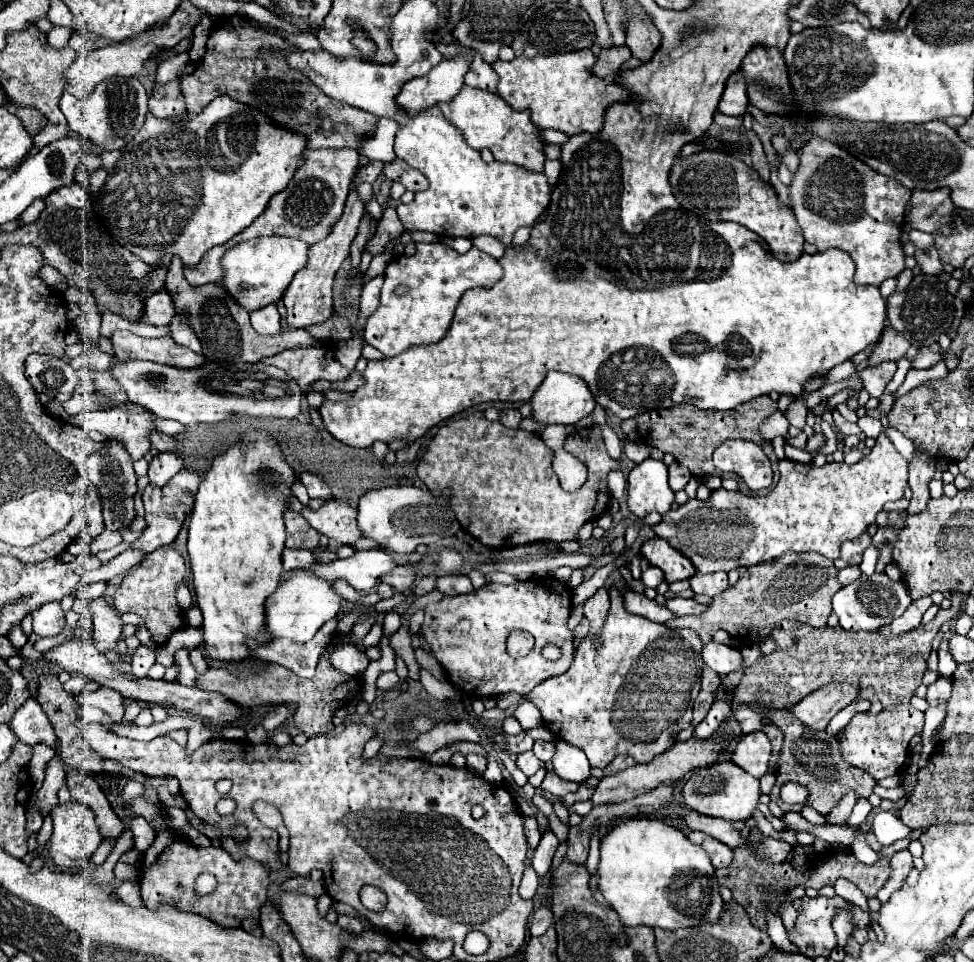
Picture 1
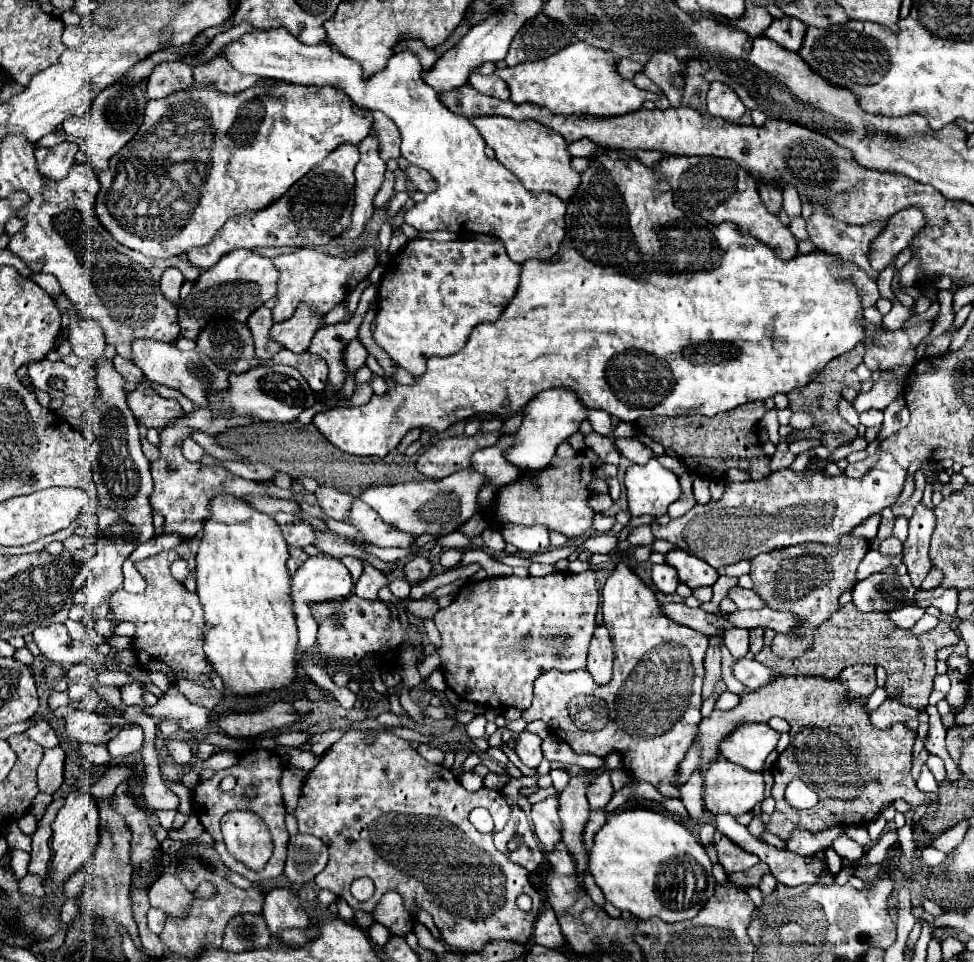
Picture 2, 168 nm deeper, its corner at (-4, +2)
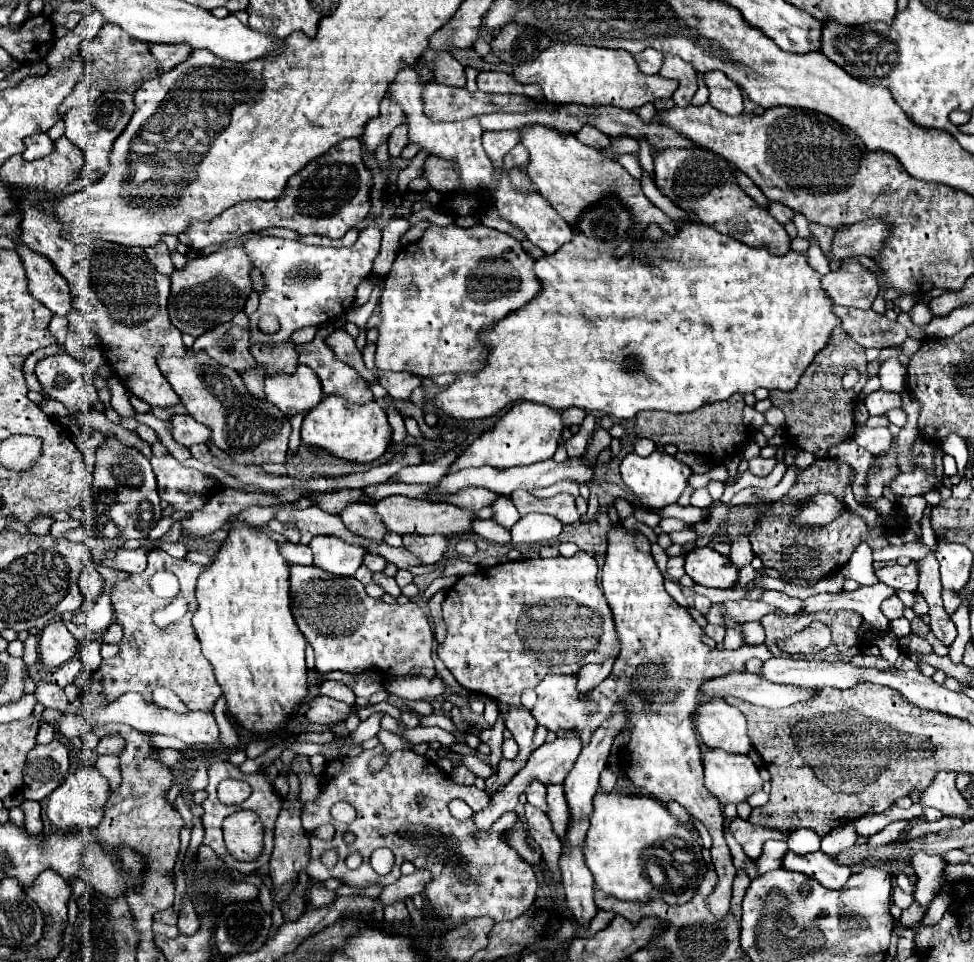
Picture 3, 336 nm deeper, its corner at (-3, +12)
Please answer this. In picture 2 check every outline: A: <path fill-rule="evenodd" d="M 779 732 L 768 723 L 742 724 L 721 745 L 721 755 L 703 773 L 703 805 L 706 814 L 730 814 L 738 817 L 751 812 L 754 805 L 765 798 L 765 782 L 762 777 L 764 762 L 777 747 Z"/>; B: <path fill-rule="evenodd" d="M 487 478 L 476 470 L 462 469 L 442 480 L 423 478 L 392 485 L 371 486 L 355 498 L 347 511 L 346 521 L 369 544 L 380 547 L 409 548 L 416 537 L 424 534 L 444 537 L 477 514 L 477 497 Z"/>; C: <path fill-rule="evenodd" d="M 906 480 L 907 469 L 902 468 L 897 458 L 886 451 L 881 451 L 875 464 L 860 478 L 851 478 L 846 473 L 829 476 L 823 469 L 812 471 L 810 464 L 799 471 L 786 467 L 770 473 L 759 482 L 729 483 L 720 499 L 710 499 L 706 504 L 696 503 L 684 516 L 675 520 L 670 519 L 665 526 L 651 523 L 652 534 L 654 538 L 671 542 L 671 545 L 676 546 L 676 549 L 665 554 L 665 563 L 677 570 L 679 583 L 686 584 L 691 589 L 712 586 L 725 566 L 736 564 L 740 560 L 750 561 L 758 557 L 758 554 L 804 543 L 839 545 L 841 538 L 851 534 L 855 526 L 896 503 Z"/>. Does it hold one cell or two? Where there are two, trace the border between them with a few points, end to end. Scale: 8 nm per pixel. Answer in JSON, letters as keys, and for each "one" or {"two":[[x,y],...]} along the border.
{"A":{"two":[[720,756],[751,771],[759,771],[761,773]]},"B":{"two":[[358,499],[362,499],[367,503],[385,523],[415,538]]},"C":{"two":[[676,549],[684,549],[688,553],[706,561],[720,572]]}}

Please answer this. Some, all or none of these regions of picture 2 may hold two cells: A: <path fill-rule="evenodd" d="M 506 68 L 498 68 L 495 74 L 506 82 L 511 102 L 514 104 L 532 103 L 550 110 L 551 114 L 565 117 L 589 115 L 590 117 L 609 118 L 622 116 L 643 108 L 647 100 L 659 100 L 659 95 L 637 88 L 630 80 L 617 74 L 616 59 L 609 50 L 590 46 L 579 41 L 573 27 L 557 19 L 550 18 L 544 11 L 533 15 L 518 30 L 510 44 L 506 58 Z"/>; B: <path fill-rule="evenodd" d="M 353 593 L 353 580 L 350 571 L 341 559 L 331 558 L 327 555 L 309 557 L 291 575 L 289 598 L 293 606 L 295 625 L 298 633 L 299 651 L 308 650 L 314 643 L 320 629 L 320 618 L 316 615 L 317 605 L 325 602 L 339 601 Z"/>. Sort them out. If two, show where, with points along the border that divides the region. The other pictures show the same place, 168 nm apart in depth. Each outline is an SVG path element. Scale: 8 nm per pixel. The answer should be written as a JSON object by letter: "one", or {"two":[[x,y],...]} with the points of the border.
{"A":{"two":[[578,42],[566,45],[545,57],[525,60],[516,65],[508,66]]},"B":"one"}

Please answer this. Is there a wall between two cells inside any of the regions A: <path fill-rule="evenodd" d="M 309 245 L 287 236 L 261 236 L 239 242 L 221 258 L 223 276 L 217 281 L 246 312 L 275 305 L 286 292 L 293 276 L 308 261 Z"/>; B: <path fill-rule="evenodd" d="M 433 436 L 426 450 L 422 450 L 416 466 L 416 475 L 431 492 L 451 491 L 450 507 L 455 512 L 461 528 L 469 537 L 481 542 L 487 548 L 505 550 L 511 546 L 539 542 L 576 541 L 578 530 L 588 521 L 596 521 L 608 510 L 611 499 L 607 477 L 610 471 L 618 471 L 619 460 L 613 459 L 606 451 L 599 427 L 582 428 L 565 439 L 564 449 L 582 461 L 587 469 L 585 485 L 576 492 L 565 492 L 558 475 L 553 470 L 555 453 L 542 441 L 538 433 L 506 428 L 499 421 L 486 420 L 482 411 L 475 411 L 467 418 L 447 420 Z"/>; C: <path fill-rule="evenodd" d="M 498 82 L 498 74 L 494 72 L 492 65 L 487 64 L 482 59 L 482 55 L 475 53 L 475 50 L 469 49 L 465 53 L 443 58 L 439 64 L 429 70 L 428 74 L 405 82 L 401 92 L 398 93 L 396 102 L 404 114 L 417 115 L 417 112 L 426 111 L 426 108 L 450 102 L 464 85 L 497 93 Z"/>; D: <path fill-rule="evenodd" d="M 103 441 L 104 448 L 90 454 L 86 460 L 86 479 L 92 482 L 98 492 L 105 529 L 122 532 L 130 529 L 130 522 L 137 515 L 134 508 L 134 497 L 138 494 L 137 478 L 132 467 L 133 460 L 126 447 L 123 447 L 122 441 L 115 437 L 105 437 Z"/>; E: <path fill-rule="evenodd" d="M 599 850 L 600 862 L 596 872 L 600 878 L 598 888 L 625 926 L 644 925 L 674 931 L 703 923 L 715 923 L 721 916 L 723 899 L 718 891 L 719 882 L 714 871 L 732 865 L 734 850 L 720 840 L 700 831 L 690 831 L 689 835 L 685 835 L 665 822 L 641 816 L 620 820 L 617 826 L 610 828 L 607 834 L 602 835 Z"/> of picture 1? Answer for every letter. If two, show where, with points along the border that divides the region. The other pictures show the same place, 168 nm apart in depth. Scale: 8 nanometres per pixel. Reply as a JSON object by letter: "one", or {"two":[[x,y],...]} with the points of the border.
{"A":"one","B":"one","C":{"two":[[475,53],[463,78],[465,84]]},"D":"one","E":{"two":[[687,835],[692,842],[697,843],[703,849],[715,869]]}}

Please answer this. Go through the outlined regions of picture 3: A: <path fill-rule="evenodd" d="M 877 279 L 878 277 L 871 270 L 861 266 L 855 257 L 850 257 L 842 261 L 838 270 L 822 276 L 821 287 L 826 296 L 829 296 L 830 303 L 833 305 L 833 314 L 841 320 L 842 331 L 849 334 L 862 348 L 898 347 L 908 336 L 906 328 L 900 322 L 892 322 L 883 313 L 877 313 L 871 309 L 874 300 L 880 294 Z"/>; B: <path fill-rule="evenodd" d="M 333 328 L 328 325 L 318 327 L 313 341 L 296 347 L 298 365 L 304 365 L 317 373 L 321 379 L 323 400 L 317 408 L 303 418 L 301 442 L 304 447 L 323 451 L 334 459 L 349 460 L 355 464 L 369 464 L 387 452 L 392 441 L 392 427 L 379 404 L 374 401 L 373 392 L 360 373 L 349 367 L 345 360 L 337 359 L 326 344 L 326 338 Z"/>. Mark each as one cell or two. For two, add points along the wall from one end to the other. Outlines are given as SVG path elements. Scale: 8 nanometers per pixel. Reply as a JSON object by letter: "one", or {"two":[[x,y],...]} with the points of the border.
{"A":{"two":[[833,305],[840,304],[861,310],[870,309]]},"B":{"two":[[324,395],[339,395],[347,402],[357,404],[373,401]]}}

